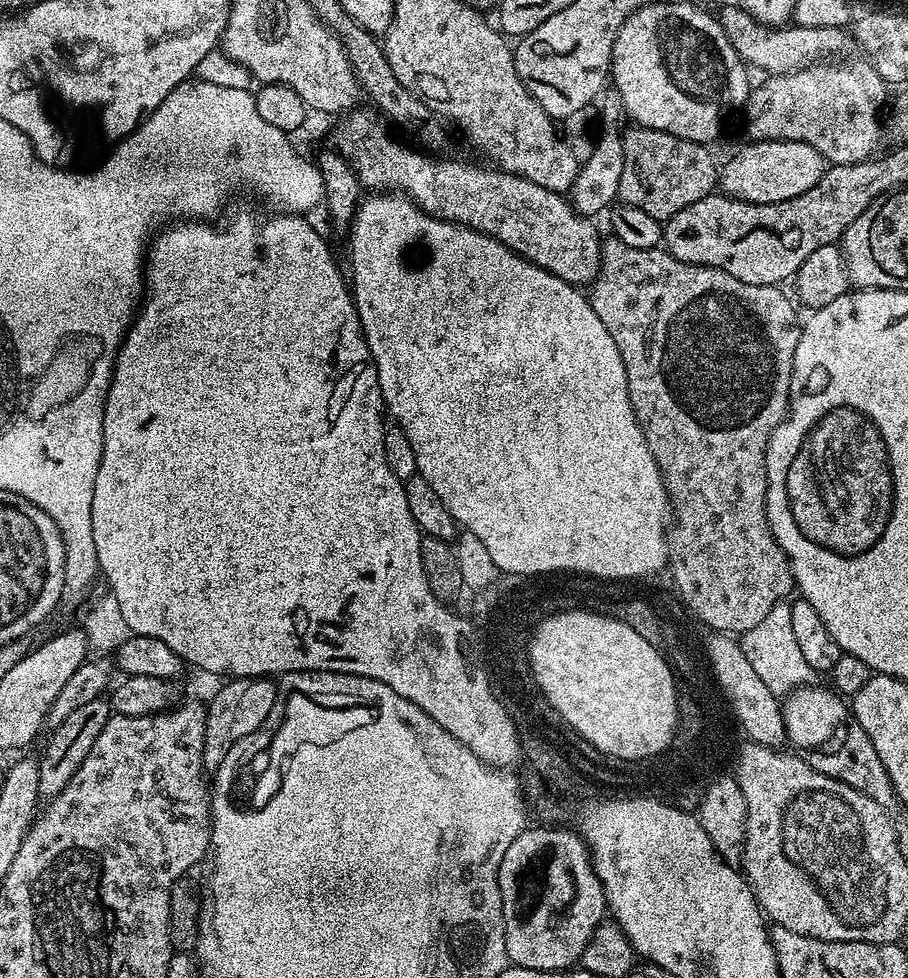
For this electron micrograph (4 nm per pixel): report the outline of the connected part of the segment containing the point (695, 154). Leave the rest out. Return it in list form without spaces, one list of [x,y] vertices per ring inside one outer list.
[[[639,126],[629,129],[629,132],[623,133],[624,165],[622,182],[618,182],[619,199],[623,203],[638,206],[638,210],[646,210],[650,218],[663,222],[678,214],[678,210],[690,206],[690,202],[713,195],[718,184],[718,164],[716,168],[711,147],[662,130]]]

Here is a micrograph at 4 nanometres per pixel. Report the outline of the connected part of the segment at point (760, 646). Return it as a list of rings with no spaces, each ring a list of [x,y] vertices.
[[[789,603],[776,604],[774,609],[770,610],[770,614],[754,630],[744,632],[738,642],[750,666],[757,671],[762,682],[777,698],[787,696],[796,688],[809,687],[818,678],[818,673],[807,665],[806,658],[799,652],[794,630],[791,629],[790,610]]]

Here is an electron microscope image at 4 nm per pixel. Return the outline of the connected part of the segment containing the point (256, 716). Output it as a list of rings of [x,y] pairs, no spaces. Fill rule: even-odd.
[[[235,677],[225,684],[207,703],[206,731],[203,734],[203,766],[215,772],[230,748],[247,734],[262,728],[277,698],[277,683],[267,677]]]

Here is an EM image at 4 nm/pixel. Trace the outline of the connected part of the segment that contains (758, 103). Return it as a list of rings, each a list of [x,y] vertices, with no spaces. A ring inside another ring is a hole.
[[[865,58],[843,62],[817,62],[809,68],[799,68],[786,74],[769,75],[760,85],[748,93],[748,102],[742,109],[744,128],[748,131],[747,139],[757,140],[793,140],[806,142],[814,146],[818,154],[824,156],[829,165],[857,164],[863,160],[873,159],[881,151],[880,139],[886,136],[886,128],[880,125],[880,107],[885,107],[885,80]]]

